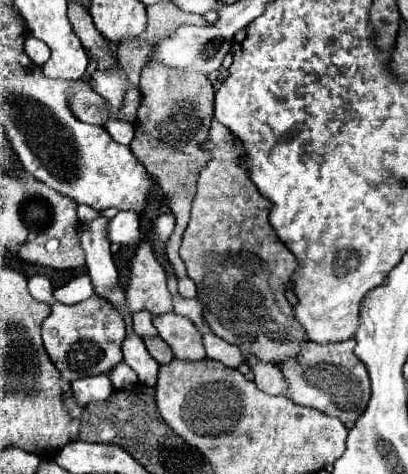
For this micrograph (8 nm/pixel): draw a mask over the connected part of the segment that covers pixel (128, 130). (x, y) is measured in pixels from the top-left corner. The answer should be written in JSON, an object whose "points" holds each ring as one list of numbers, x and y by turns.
{"points":[[109,120,109,122,105,124,105,130,107,130,107,132,113,136,113,140,119,142,119,144,131,144,133,134,135,134,133,124,119,122,119,120]]}

